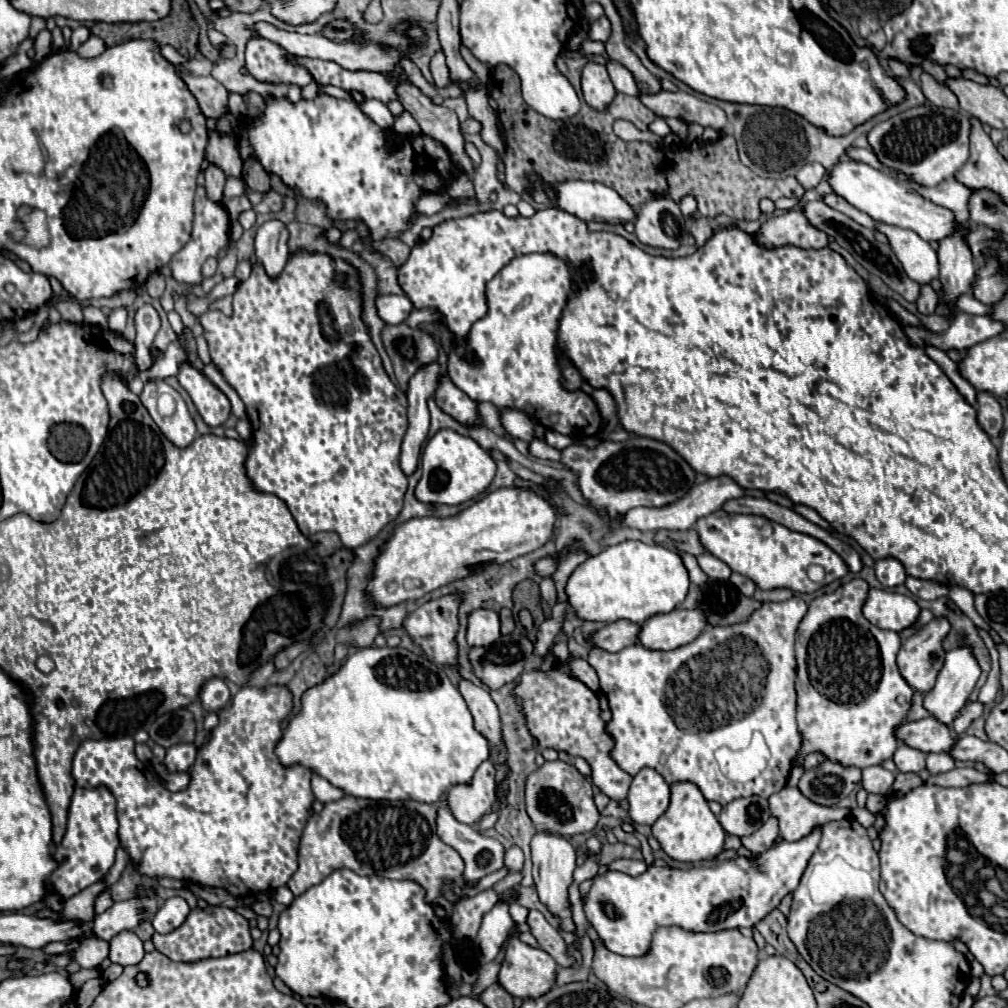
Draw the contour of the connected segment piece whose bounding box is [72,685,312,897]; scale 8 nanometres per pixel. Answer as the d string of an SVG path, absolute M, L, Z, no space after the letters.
M272 685L272 687L242 687L232 703L220 711L220 723L216 729L212 729L210 741L200 747L197 751L196 763L190 769L190 783L184 791L168 791L162 783L162 779L154 773L152 767L146 767L146 763L142 763L136 753L134 753L134 739L132 737L114 737L114 739L86 739L80 743L76 755L74 755L74 779L76 785L80 787L106 787L110 789L110 793L116 799L116 815L118 815L118 839L120 839L120 847L128 853L128 859L134 863L134 867L138 867L138 871L142 875L146 875L148 879L160 879L160 877L172 877L172 879L180 879L180 881L192 881L192 883L200 883L200 885L208 885L208 887L224 887L228 889L232 895L252 895L258 891L268 891L268 889L278 889L282 885L288 883L288 877L298 869L298 845L300 845L300 837L302 831L306 827L308 821L308 813L312 807L312 791L310 791L310 771L296 765L296 767L284 767L278 757L274 755L274 745L278 743L278 739L282 737L282 729L280 729L280 721L290 713L292 709L292 695L286 687L280 685Z

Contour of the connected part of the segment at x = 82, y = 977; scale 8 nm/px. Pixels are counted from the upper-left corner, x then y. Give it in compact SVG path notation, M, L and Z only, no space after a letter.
M80 969L80 971L76 971L76 973L70 973L68 975L68 981L72 983L72 987L74 987L74 997L76 997L76 991L88 981L88 979L94 979L94 977L100 977L100 971L96 971L96 969Z

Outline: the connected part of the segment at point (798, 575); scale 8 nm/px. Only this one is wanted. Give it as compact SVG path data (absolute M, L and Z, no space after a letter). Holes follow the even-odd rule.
M730 515L730 519L724 519L724 525L716 527L710 527L710 517L702 517L696 523L696 531L702 539L702 545L714 557L722 559L732 571L752 579L758 589L786 587L794 593L812 593L822 585L828 585L848 573L848 567L842 561L842 557L820 539L814 539L798 531L790 531L788 527L772 521L764 521L762 525L768 527L760 527L760 519L756 519L754 515ZM810 565L824 567L826 577L822 583L814 583L808 579L806 569Z

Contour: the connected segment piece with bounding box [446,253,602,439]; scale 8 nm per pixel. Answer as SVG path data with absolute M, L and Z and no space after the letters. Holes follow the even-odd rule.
M528 253L514 257L498 275L486 283L486 317L478 319L464 343L454 343L448 355L448 375L454 385L460 387L474 401L490 401L496 407L508 407L524 411L534 417L542 427L552 429L572 439L592 437L602 429L602 417L596 401L582 389L564 389L564 377L560 371L560 349L558 349L558 323L562 309L568 303L574 287L572 267L552 253ZM472 359L478 359L478 365Z

